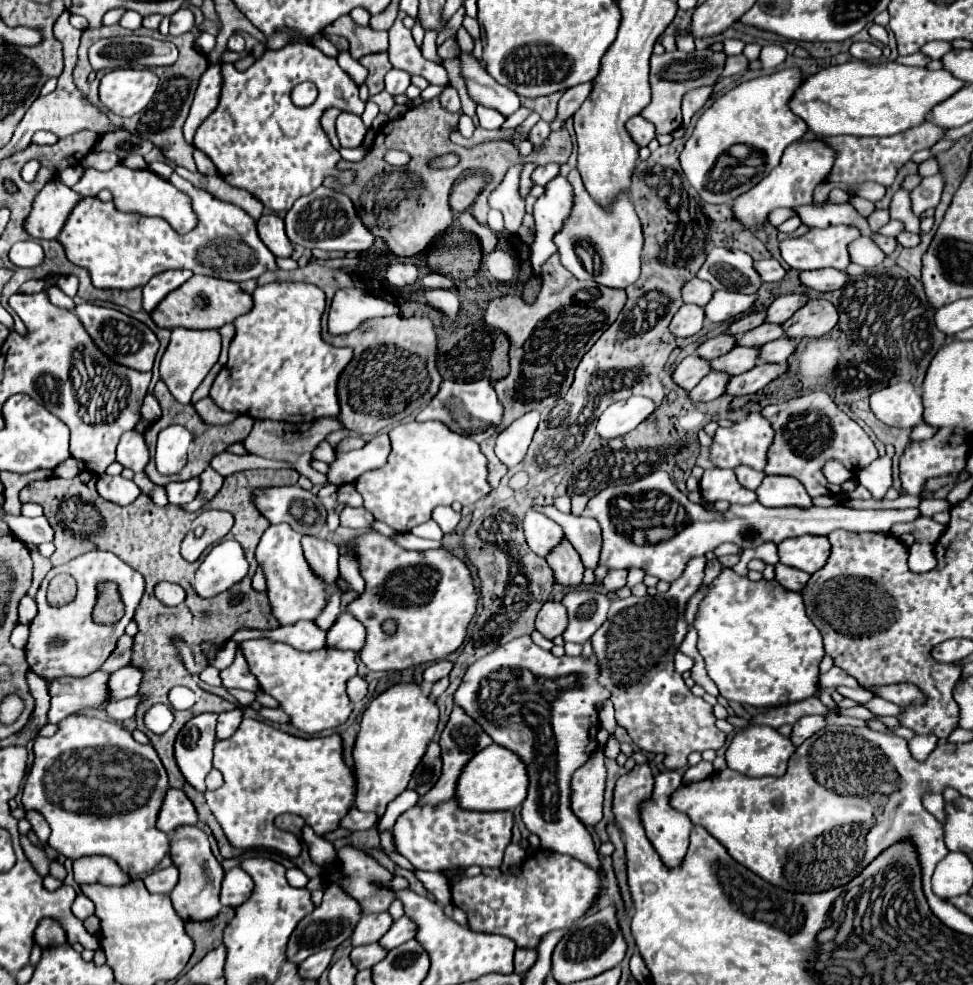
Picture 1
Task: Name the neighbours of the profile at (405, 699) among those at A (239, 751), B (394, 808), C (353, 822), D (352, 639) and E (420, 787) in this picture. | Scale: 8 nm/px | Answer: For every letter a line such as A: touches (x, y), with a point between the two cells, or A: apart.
A: touches (354, 785)
B: touches (392, 800)
C: touches (367, 811)
D: apart
E: touches (418, 764)

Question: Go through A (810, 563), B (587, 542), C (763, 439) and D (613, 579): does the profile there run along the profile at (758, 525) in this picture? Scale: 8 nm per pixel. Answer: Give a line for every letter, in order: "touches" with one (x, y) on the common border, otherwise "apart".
A: touches (800, 536)
B: touches (600, 533)
C: apart
D: touches (618, 569)

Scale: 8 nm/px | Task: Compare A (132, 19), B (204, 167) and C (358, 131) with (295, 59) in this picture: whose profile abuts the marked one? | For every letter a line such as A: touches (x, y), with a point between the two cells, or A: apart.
A: apart
B: touches (209, 158)
C: touches (351, 112)

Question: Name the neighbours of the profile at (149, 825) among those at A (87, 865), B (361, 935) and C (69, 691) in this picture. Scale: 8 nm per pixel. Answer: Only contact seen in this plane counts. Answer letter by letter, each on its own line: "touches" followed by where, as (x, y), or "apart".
A: touches (106, 856)
B: apart
C: touches (67, 716)

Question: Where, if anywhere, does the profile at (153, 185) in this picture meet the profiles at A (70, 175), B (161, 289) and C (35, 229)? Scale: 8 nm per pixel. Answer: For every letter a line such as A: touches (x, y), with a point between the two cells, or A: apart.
A: touches (80, 178)
B: apart
C: touches (78, 192)

